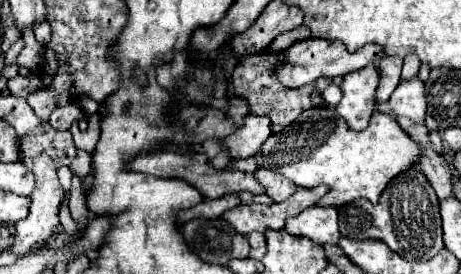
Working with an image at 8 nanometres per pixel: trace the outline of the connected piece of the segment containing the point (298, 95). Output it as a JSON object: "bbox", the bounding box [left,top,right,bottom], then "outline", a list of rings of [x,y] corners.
{"bbox":[231,54,331,132],"outline":[[[251,54],[245,62],[237,64],[235,70],[233,70],[233,76],[231,76],[231,82],[233,82],[233,92],[237,98],[243,98],[249,106],[249,112],[255,114],[255,116],[267,116],[271,118],[271,130],[273,132],[281,132],[285,126],[289,126],[303,110],[307,108],[313,108],[309,96],[313,90],[319,90],[323,92],[331,80],[329,78],[321,78],[305,88],[299,88],[299,90],[289,90],[289,88],[283,88],[277,78],[273,76],[273,66],[275,66],[275,58],[277,54],[269,54],[269,56],[259,56],[259,54]]]}

